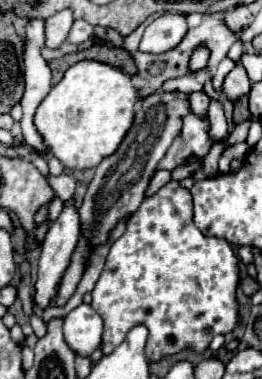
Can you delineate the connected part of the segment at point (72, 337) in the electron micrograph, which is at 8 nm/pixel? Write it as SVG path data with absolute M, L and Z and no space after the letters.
M88 304L76 306L64 318L64 338L78 356L90 356L102 340L102 318Z

